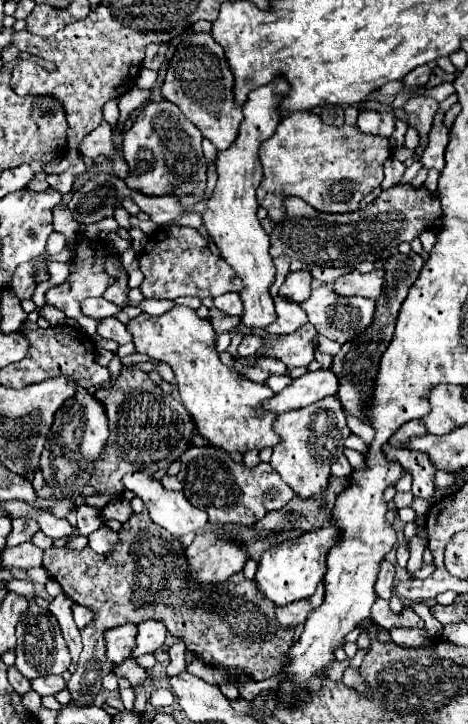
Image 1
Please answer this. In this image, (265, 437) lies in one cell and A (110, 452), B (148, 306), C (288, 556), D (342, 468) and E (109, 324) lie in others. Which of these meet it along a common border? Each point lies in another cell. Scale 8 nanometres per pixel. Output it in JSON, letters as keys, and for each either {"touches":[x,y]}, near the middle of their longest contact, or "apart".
{"A":{"touches":[186,410]},"B":{"touches":[158,315]},"C":"apart","D":"apart","E":{"touches":[129,333]}}

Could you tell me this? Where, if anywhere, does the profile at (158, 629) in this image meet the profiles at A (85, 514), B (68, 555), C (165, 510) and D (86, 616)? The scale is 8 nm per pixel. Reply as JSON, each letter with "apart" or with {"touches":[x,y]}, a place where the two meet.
{"A":"apart","B":{"touches":[155,619]},"C":"apart","D":"apart"}

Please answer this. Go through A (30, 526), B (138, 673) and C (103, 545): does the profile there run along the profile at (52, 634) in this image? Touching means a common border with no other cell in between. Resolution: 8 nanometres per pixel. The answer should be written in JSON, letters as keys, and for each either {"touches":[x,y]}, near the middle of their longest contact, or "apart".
{"A":"apart","B":"apart","C":"apart"}

